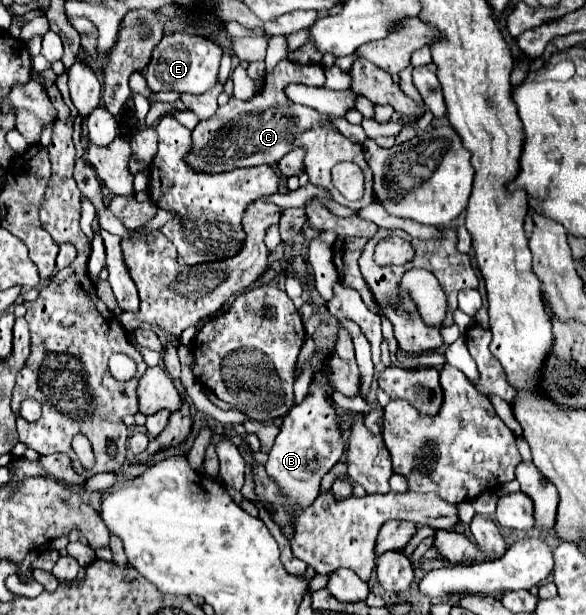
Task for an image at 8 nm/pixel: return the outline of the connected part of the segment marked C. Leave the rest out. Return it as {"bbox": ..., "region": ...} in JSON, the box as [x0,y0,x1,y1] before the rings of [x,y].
{"bbox":[185,58,375,210],"region":[[[283,58],[275,66],[275,70],[265,78],[261,94],[255,94],[247,102],[239,102],[237,98],[231,98],[225,106],[221,106],[217,110],[215,116],[211,116],[209,120],[203,120],[195,126],[191,150],[185,154],[187,166],[197,172],[205,172],[205,174],[221,174],[221,172],[229,172],[233,168],[243,168],[243,166],[275,164],[297,144],[297,146],[305,148],[307,174],[313,184],[319,184],[325,188],[335,188],[331,182],[331,168],[343,160],[351,160],[365,174],[365,194],[357,202],[341,200],[341,204],[349,206],[353,210],[359,210],[359,208],[375,202],[371,168],[367,166],[367,162],[363,158],[363,146],[353,144],[337,128],[313,128],[315,124],[321,124],[327,118],[313,108],[299,106],[299,104],[285,100],[283,88],[291,82],[323,86],[323,82],[325,82],[323,66],[321,64],[297,64],[297,62],[291,62],[289,58]]]}

